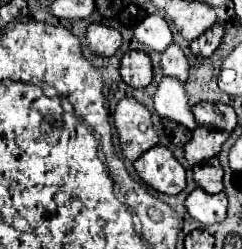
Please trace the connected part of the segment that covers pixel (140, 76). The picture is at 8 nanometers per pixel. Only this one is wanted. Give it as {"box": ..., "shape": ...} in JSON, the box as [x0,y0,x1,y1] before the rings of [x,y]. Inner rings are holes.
{"box":[121,50,153,88],"shape":[[[129,50],[121,58],[121,78],[133,88],[145,88],[153,78],[153,66],[145,52]]]}

